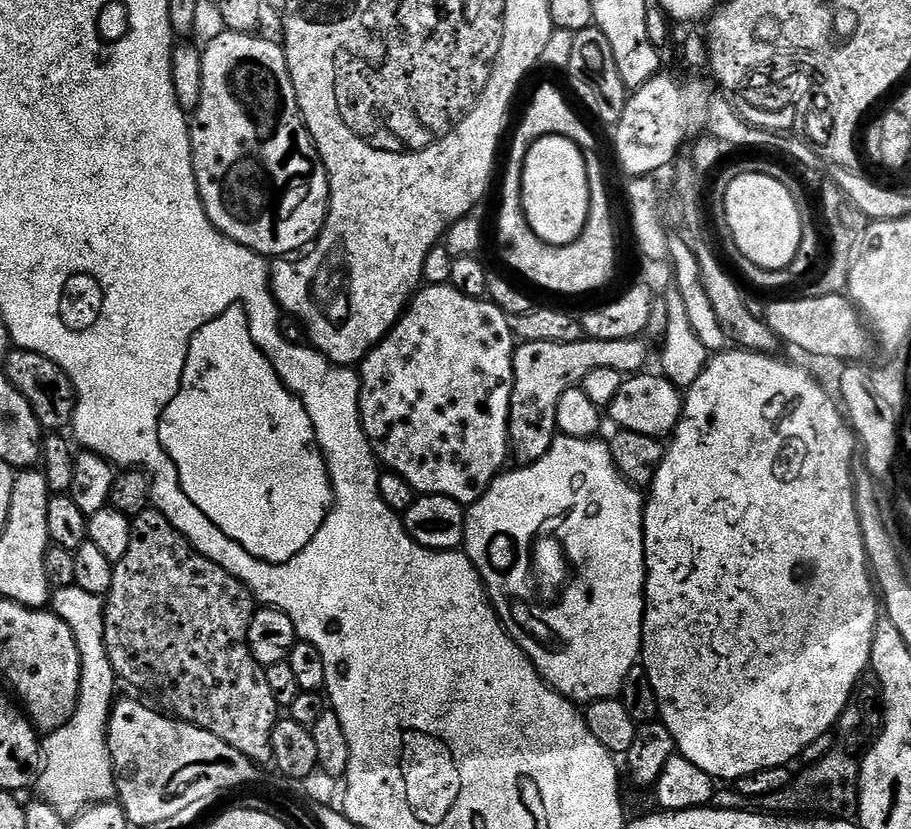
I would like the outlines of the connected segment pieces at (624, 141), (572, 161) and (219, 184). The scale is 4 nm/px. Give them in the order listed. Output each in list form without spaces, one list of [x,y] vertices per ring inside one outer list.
[[[661,72],[629,95],[622,118],[613,129],[616,156],[626,177],[633,179],[650,175],[654,171],[665,171],[681,155],[679,152],[688,136],[696,138],[707,134],[730,148],[773,146],[778,152],[788,148],[788,153],[796,148],[795,136],[774,136],[776,134],[773,131],[754,128],[745,123],[737,109],[734,106],[732,108],[726,100],[728,98],[716,96],[717,89],[709,84],[704,80],[680,82],[666,72]]]
[[[547,136],[530,146],[520,175],[520,206],[542,242],[569,244],[580,238],[590,214],[590,186],[584,152],[573,140]]]
[[[220,30],[220,33],[202,48],[202,98],[198,102],[196,111],[190,120],[192,134],[192,165],[196,175],[196,185],[204,203],[206,214],[210,222],[222,234],[226,234],[234,242],[254,250],[265,258],[288,258],[293,254],[305,251],[324,229],[324,219],[328,216],[328,171],[314,146],[312,136],[308,133],[306,122],[300,113],[298,98],[294,94],[294,82],[290,78],[290,70],[286,62],[286,54],[279,43],[272,40],[263,40],[260,34],[250,32],[229,32]]]

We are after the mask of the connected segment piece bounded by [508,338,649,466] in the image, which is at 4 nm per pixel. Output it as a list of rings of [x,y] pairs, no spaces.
[[[585,338],[578,342],[520,342],[512,353],[512,397],[508,435],[510,452],[517,465],[538,462],[546,450],[556,441],[556,411],[558,398],[566,390],[579,385],[593,370],[618,370],[625,374],[640,374],[648,364],[649,345],[643,339],[593,340]]]

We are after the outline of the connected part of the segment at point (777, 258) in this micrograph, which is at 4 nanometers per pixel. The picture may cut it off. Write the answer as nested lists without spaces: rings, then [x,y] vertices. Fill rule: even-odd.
[[[748,171],[734,178],[734,182],[730,182],[723,191],[728,232],[737,250],[748,259],[747,263],[753,268],[765,268],[771,272],[790,266],[800,249],[804,229],[790,190],[786,190],[782,182],[766,178],[766,174]]]

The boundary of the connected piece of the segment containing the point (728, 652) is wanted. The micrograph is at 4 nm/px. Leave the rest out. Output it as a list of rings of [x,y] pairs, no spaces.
[[[723,350],[715,353],[709,359],[708,365],[698,374],[697,381],[690,385],[683,393],[684,409],[675,432],[670,437],[662,466],[658,466],[658,474],[654,482],[647,489],[644,501],[644,647],[642,649],[642,663],[646,674],[650,674],[650,686],[654,686],[654,694],[658,694],[660,707],[659,719],[670,730],[676,743],[677,753],[685,756],[698,770],[706,770],[717,782],[735,782],[738,778],[746,778],[750,774],[758,774],[762,770],[783,768],[800,760],[802,750],[810,746],[810,742],[818,742],[818,738],[829,735],[839,725],[840,715],[844,713],[846,702],[852,693],[852,687],[857,684],[861,676],[869,671],[872,662],[872,643],[876,633],[876,624],[882,619],[882,608],[878,603],[878,589],[872,579],[872,569],[868,566],[866,546],[862,542],[862,526],[858,522],[858,510],[854,498],[852,485],[852,469],[854,459],[852,454],[857,453],[858,441],[842,411],[841,405],[807,372],[796,364],[787,364],[776,354],[766,352],[745,352],[743,350]]]

